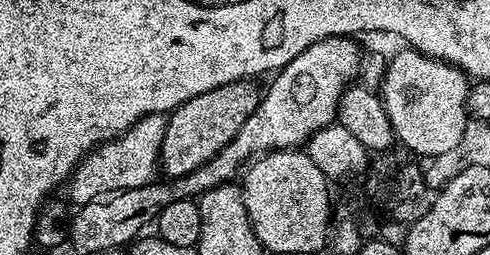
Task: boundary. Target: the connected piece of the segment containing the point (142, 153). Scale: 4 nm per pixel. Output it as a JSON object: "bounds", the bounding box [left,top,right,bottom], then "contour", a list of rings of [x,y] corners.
{"bounds":[68,112,166,206],"contour":[[[157,112],[140,118],[122,136],[100,145],[93,151],[93,156],[79,168],[74,183],[68,188],[68,194],[81,206],[105,192],[115,192],[125,188],[139,188],[155,179],[154,171],[159,171],[158,155],[160,142],[164,140],[166,116]]]}

